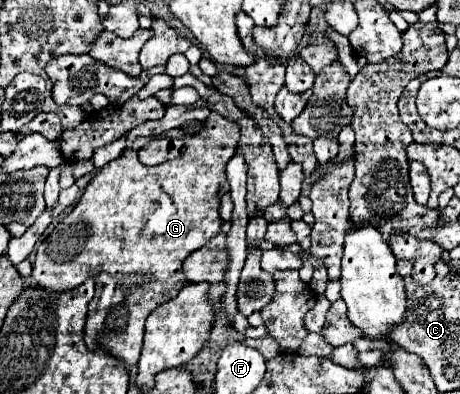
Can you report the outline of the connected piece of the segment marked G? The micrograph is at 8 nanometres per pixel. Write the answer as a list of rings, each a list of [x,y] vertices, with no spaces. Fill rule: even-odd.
[[[212,113],[204,121],[204,127],[194,135],[186,135],[182,129],[172,129],[166,131],[164,137],[182,137],[190,141],[184,155],[156,167],[146,167],[138,161],[138,149],[146,145],[146,139],[136,139],[120,159],[104,165],[94,175],[78,205],[40,243],[40,251],[36,251],[36,263],[30,275],[32,285],[40,285],[48,291],[70,291],[92,275],[96,279],[96,295],[88,303],[88,321],[84,331],[86,345],[88,349],[106,349],[114,357],[122,359],[126,367],[134,367],[140,359],[144,321],[150,311],[176,297],[178,291],[186,285],[186,277],[182,273],[184,259],[216,237],[222,227],[218,207],[220,197],[228,191],[224,169],[228,159],[238,149],[240,129],[234,121]],[[106,285],[114,285],[114,291],[108,303],[100,303]]]

